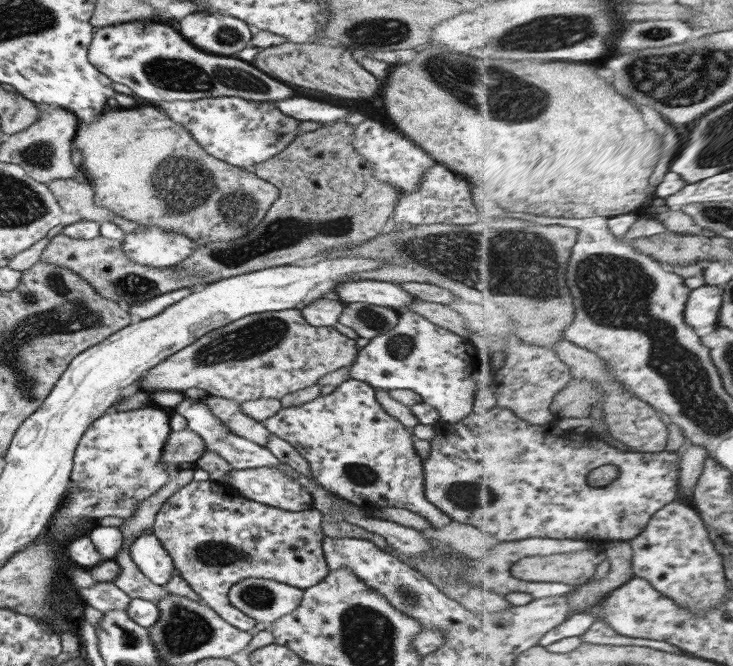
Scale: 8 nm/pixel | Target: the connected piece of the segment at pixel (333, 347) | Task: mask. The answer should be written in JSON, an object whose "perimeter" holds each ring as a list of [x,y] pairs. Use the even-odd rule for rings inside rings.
{"perimeter":[[[297,309],[259,312],[207,332],[143,372],[135,382],[139,391],[149,394],[201,388],[206,396],[229,399],[237,404],[259,399],[278,400],[315,384],[325,374],[349,367],[358,352],[355,343],[331,326],[310,326]]]}

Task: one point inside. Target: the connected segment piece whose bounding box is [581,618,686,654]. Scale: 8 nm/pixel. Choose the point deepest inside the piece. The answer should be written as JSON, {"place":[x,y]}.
{"place":[600,633]}

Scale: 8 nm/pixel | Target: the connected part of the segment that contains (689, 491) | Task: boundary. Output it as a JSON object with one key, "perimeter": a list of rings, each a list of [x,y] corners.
{"perimeter":[[[691,445],[680,457],[680,491],[679,498],[687,505],[693,506],[693,494],[700,476],[703,474],[709,450],[703,446]]]}

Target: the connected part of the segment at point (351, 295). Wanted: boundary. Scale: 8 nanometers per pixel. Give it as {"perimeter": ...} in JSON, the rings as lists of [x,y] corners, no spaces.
{"perimeter":[[[348,280],[338,285],[334,292],[342,304],[365,303],[387,307],[397,312],[397,308],[409,307],[417,300],[396,283],[375,280]]]}

